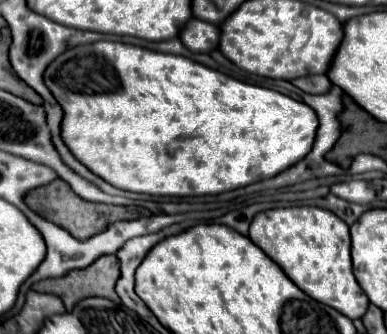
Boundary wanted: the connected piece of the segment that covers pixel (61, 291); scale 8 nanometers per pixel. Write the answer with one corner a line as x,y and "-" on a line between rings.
109,254
109,256
97,258
85,270
73,270
63,278
37,282
33,288
37,292
59,296
67,312
71,312
81,298
91,298
91,296
107,298
107,300
113,300
115,304
121,304
115,292
115,282
119,280
119,274
121,272
119,272
117,256

